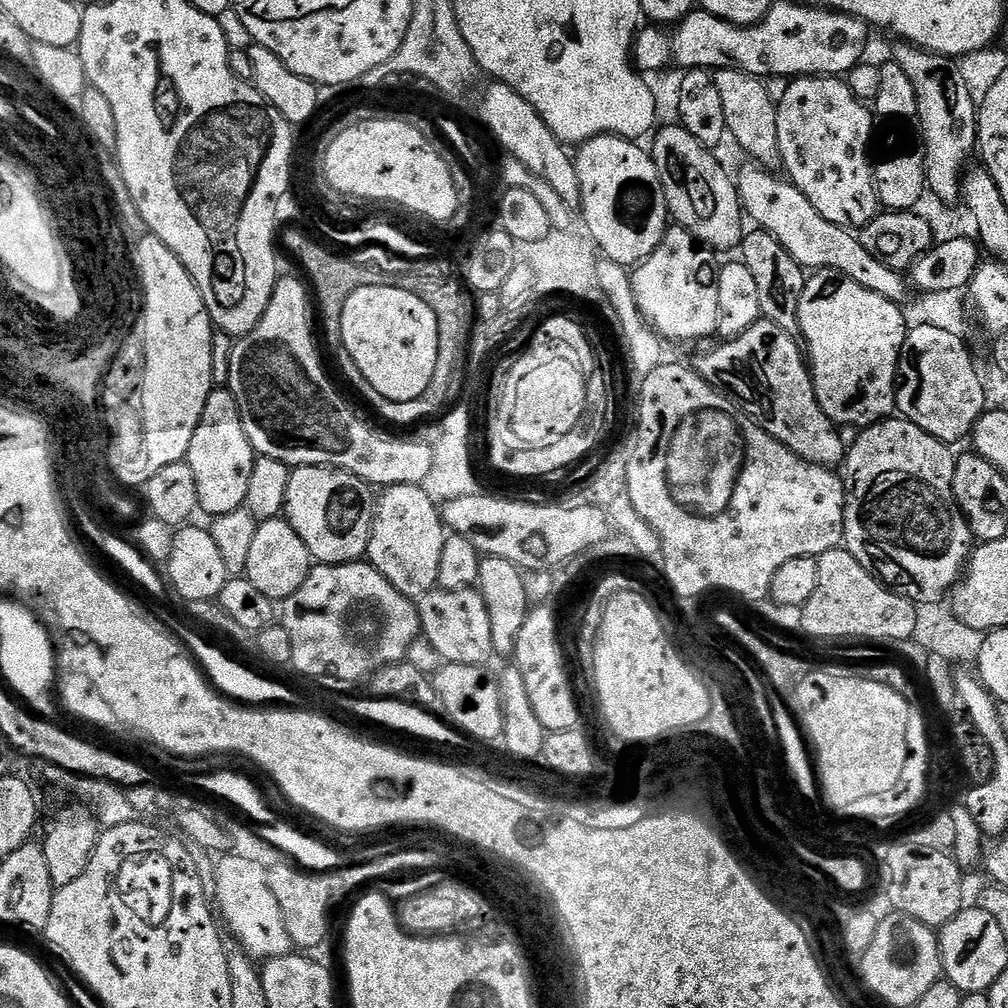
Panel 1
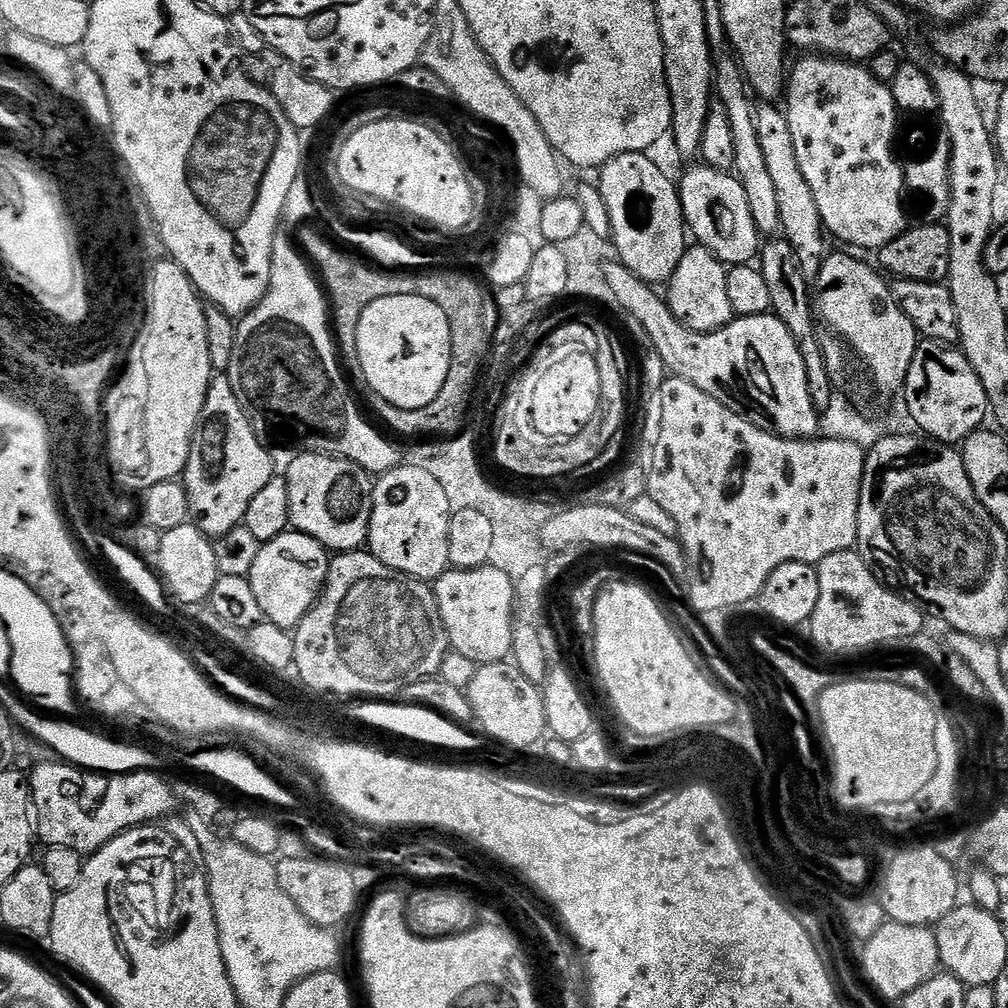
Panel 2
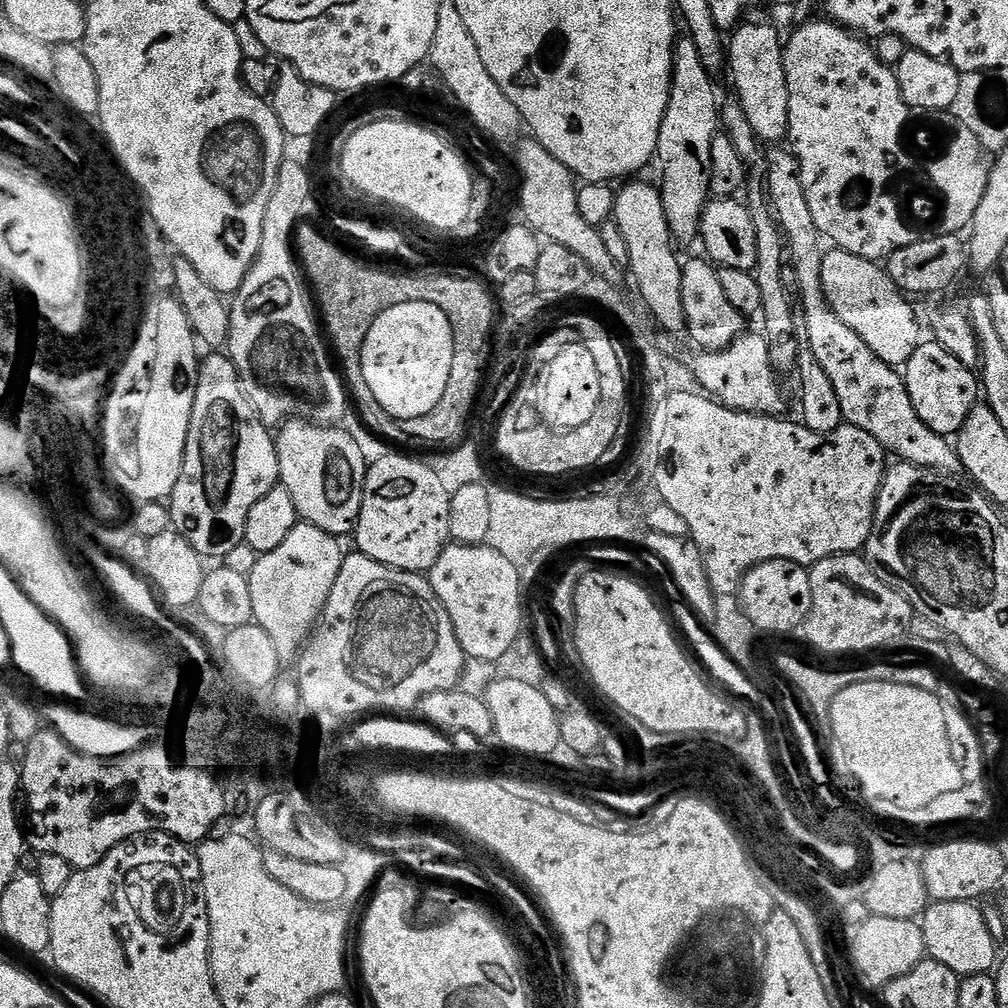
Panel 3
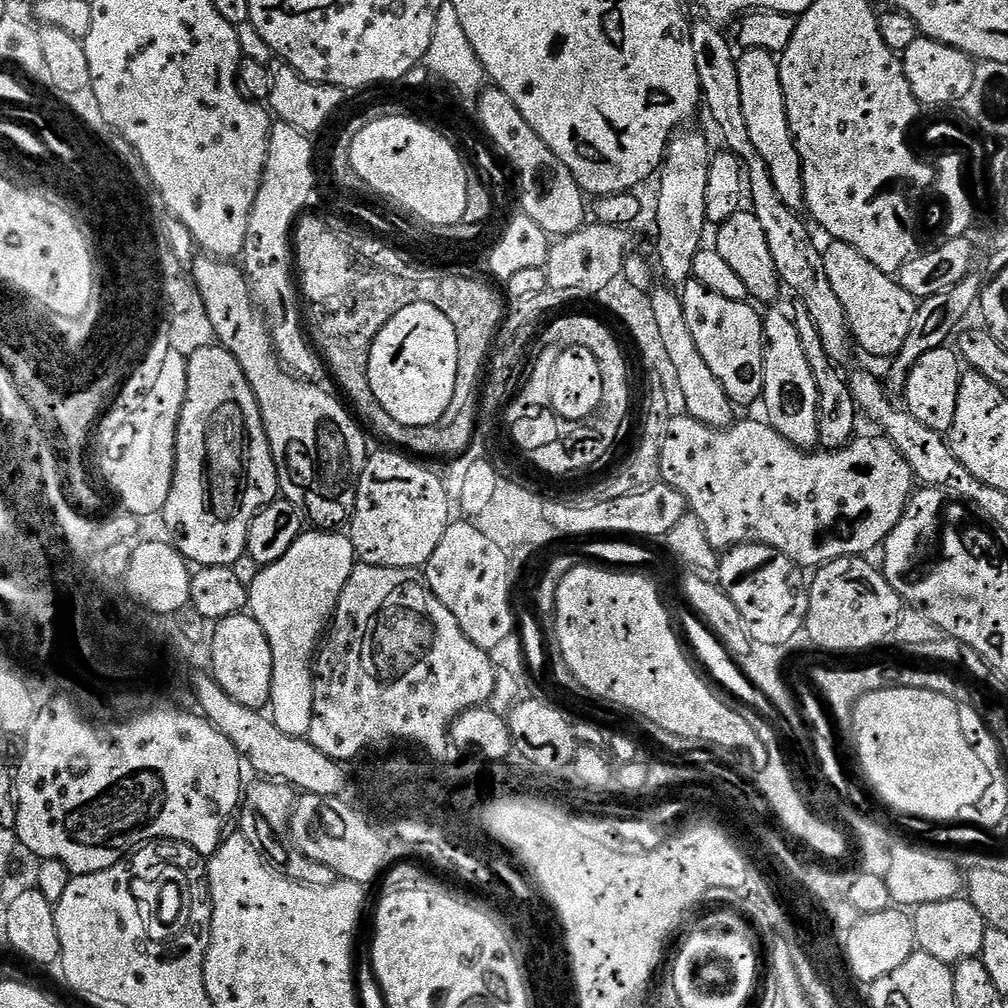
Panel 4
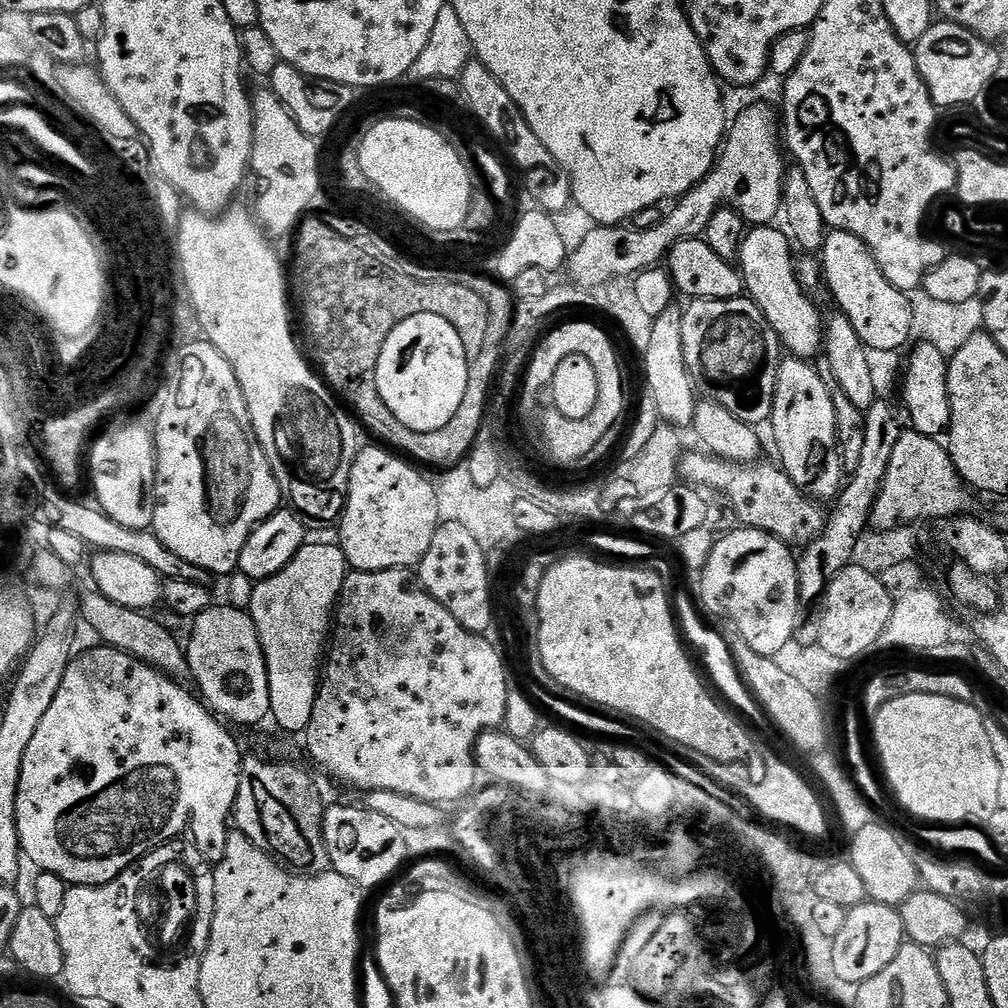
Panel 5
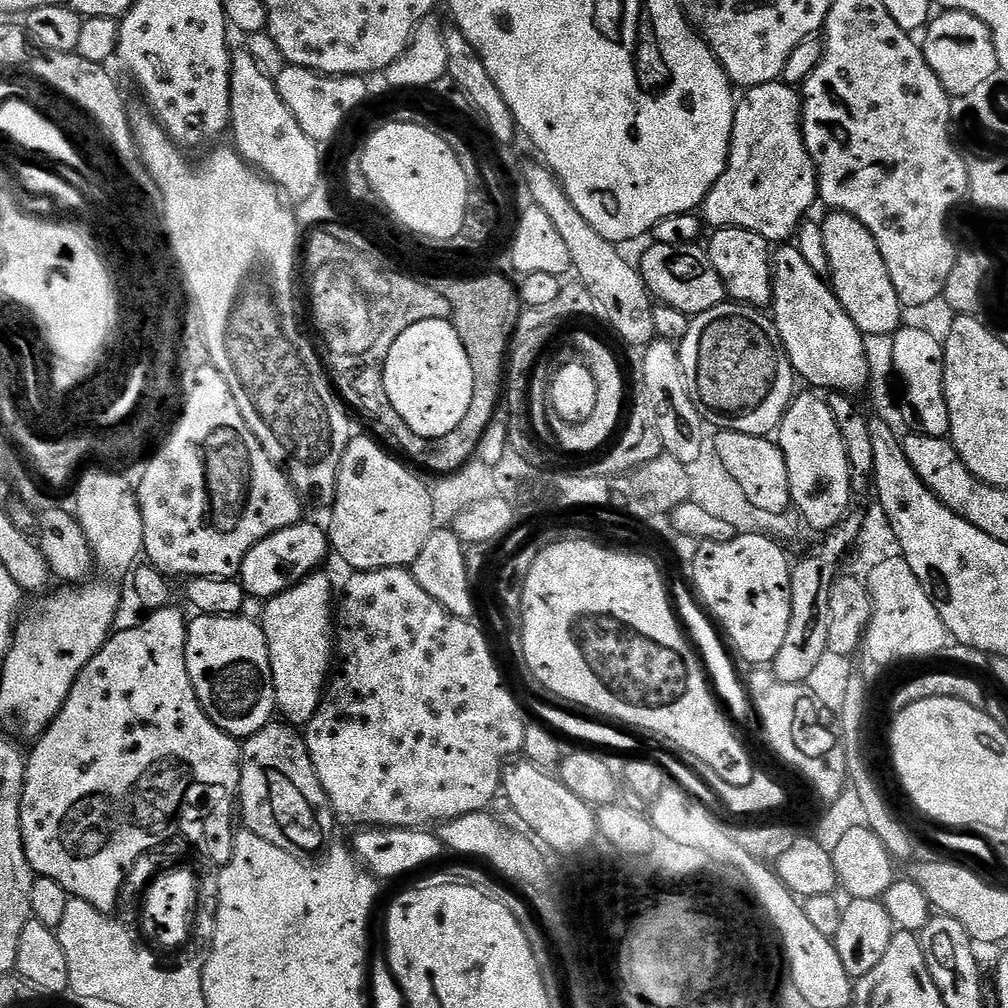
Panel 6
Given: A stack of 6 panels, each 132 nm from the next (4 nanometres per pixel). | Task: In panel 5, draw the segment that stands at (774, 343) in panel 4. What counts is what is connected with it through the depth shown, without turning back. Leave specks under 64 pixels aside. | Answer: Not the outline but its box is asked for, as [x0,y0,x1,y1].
[770,359,846,502]

